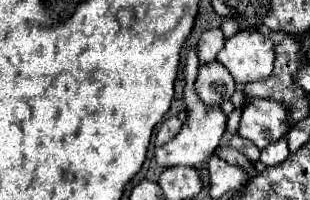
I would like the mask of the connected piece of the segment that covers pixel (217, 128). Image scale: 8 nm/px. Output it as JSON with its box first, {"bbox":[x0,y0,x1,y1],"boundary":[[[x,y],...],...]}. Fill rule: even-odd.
{"bbox":[156,47,226,167],"boundary":[[[190,47],[186,53],[186,63],[184,63],[184,101],[188,107],[188,117],[180,129],[180,133],[170,139],[168,143],[164,143],[162,147],[156,147],[156,163],[160,167],[176,167],[176,165],[184,165],[184,167],[198,167],[202,165],[206,159],[210,159],[210,155],[218,149],[220,139],[226,131],[226,115],[218,105],[204,105],[196,91],[194,91],[194,79],[198,75],[198,67],[200,61],[196,57],[196,47]]]}

